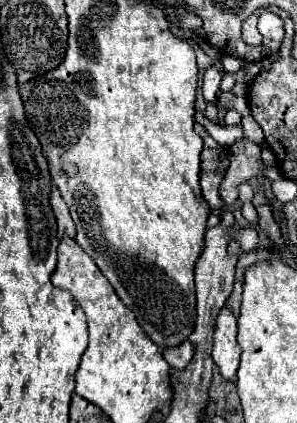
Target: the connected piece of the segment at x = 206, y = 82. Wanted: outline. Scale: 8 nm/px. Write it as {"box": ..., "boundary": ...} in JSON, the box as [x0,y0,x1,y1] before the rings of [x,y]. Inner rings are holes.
{"box":[201,66,221,104],"boundary":[[[211,66],[211,68],[207,68],[207,70],[205,70],[205,74],[203,74],[203,84],[201,84],[205,102],[213,102],[213,104],[217,104],[219,82],[221,82],[221,74],[219,74],[213,66]]]}

